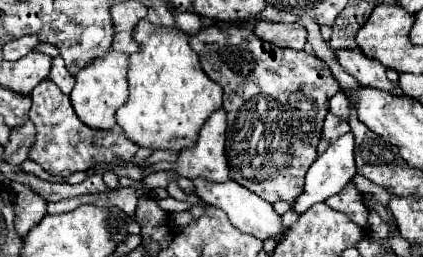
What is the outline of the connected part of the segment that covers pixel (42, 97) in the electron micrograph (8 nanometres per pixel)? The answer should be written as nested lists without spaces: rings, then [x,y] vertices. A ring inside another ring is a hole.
[[[51,79],[41,81],[33,89],[31,99],[33,99],[33,107],[29,111],[29,119],[37,127],[37,141],[29,151],[29,159],[39,163],[47,173],[69,177],[75,171],[91,169],[95,163],[113,163],[117,159],[131,161],[135,157],[137,145],[125,137],[119,125],[115,125],[113,129],[105,129],[105,131],[89,129],[75,115],[69,95],[61,93],[61,89]]]

